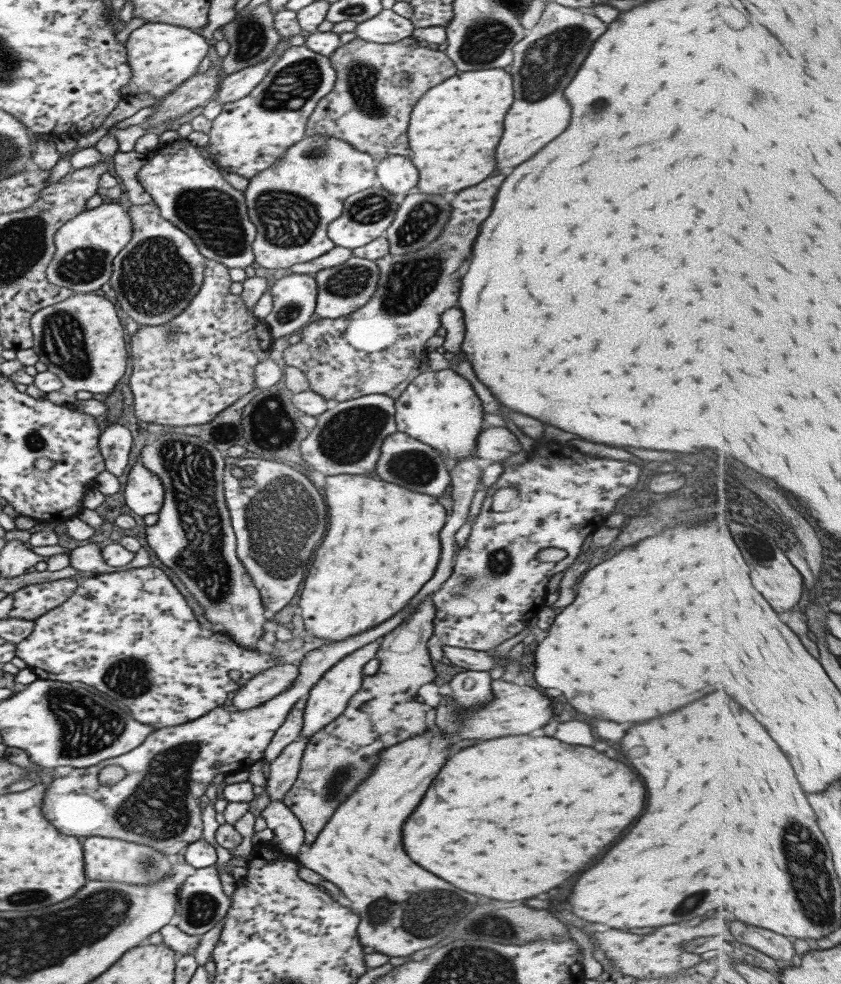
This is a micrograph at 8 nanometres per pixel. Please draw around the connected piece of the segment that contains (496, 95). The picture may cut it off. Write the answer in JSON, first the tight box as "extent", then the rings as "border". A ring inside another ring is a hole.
{"extent":[408,69,514,194],"border":[[[507,69],[464,72],[428,90],[412,110],[408,138],[412,162],[420,170],[422,194],[448,194],[476,186],[496,168],[496,146],[504,116],[514,102],[513,79]]]}

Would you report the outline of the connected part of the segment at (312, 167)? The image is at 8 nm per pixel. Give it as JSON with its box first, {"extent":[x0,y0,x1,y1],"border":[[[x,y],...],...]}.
{"extent":[244,136,379,269],"border":[[[308,136],[290,146],[284,156],[278,159],[271,168],[252,177],[244,191],[248,218],[257,230],[251,244],[255,265],[262,268],[288,269],[292,265],[308,262],[330,252],[335,244],[328,238],[326,228],[340,217],[346,198],[379,185],[377,166],[378,161],[374,160],[372,155],[356,149],[349,142],[339,138]]]}

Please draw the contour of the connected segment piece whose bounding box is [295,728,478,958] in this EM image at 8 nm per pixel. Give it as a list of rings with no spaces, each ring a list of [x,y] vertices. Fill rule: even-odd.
[[[426,728],[424,734],[382,750],[378,764],[372,768],[374,772],[336,810],[309,851],[295,857],[301,865],[344,892],[352,902],[348,907],[360,916],[359,942],[363,947],[374,948],[374,952],[396,958],[430,948],[448,936],[446,930],[462,914],[467,915],[478,905],[476,896],[450,886],[450,882],[414,864],[402,846],[402,824],[414,812],[446,758],[448,740],[440,736],[440,728],[430,729],[430,734]],[[444,890],[446,904],[434,904],[444,900]]]

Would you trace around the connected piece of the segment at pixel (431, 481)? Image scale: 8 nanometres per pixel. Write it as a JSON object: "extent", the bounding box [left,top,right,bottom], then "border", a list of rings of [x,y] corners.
{"extent":[376,432,451,498],"border":[[[394,432],[387,436],[380,445],[380,456],[376,465],[376,474],[384,482],[398,484],[410,492],[430,494],[434,498],[440,498],[444,490],[451,485],[451,476],[446,468],[446,458],[440,456],[438,450],[408,436],[403,432]]]}

